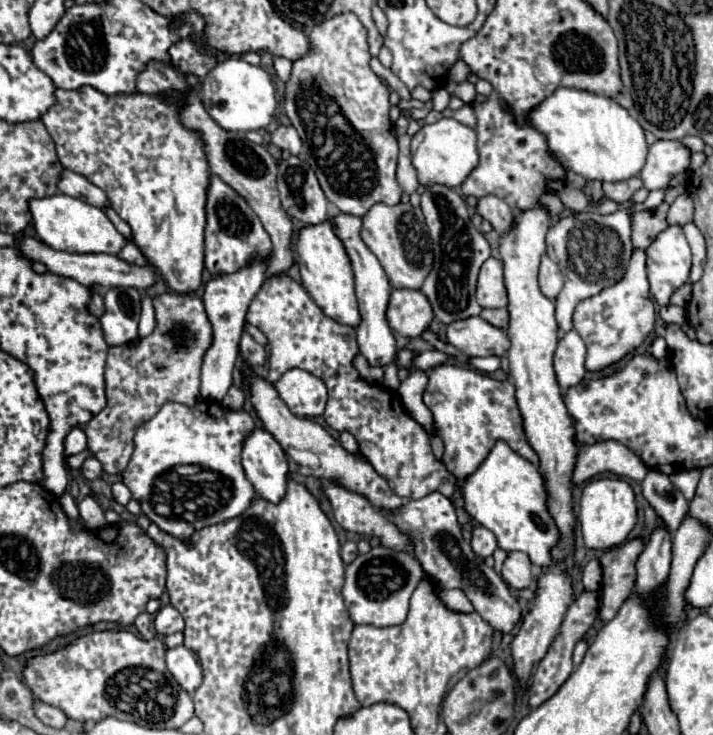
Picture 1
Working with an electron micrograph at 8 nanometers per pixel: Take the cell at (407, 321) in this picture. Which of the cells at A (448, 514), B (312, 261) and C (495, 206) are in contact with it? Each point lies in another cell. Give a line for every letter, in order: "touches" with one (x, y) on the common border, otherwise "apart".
A: apart
B: apart
C: apart

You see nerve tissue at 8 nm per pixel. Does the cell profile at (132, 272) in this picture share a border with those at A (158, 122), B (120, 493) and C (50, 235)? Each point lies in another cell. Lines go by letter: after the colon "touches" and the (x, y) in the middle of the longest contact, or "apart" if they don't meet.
A: touches (154, 268)
B: apart
C: touches (71, 251)

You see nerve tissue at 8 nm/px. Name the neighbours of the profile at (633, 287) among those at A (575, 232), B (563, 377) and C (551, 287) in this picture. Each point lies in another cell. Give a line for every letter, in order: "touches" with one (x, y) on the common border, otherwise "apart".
A: touches (601, 289)
B: touches (585, 348)
C: apart

